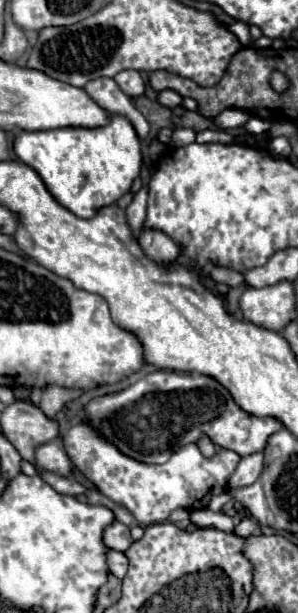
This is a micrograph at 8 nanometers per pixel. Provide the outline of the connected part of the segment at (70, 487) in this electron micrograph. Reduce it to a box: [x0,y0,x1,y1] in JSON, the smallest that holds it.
[41,471,85,497]

